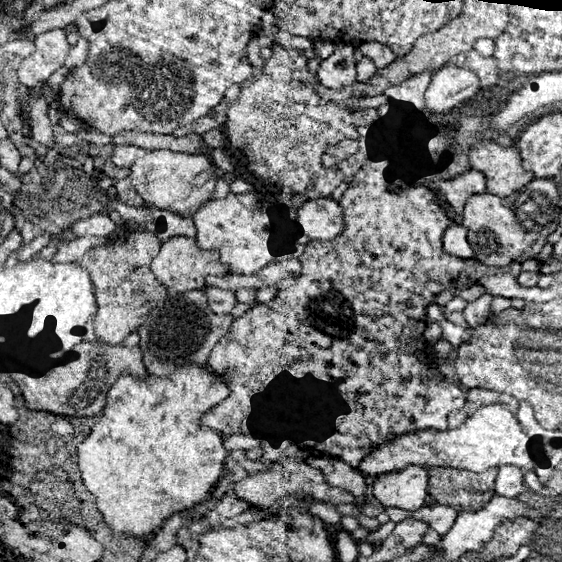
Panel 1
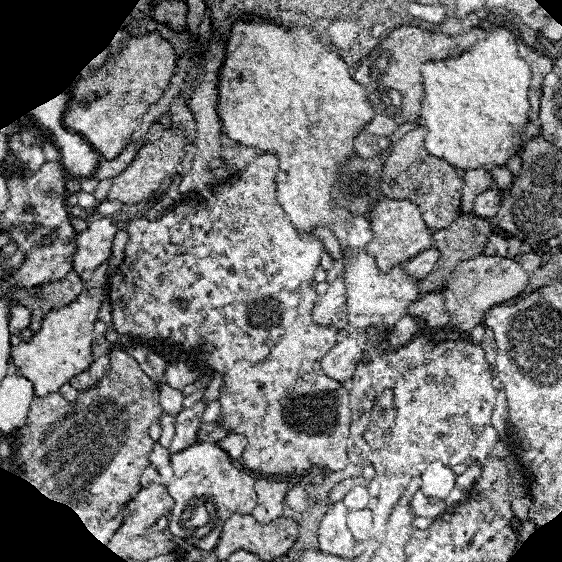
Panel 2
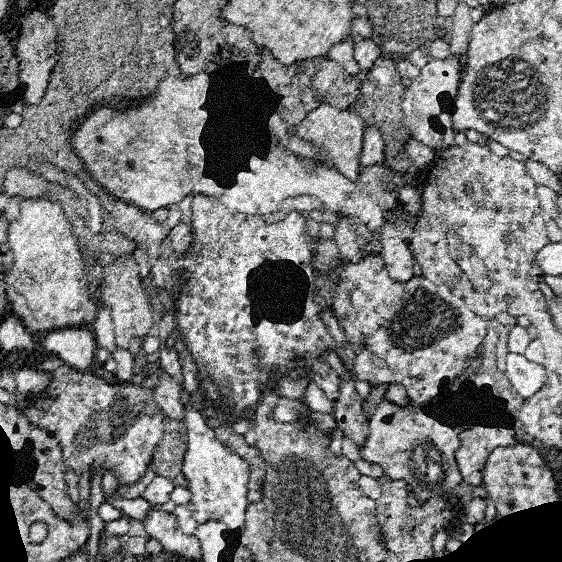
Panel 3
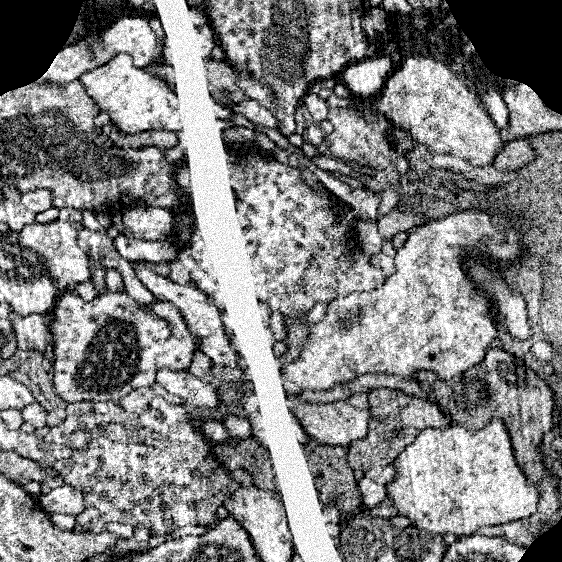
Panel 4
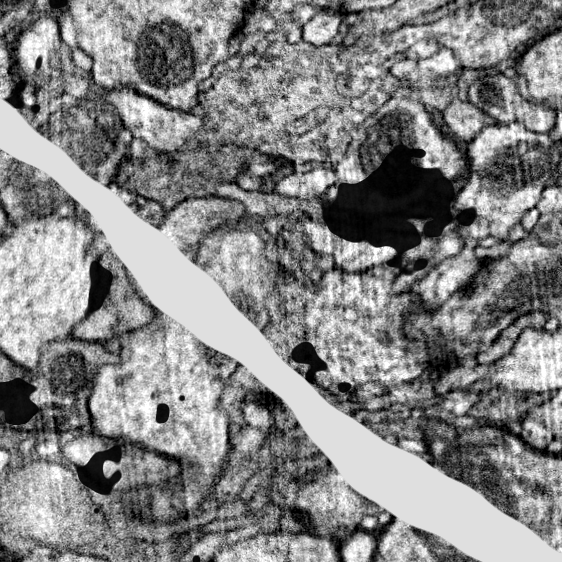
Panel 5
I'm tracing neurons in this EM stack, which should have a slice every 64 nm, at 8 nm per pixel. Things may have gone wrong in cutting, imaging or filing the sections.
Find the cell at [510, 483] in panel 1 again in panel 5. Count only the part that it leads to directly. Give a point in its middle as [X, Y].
[535, 434]

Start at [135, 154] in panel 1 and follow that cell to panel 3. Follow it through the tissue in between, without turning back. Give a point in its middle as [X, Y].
[440, 49]

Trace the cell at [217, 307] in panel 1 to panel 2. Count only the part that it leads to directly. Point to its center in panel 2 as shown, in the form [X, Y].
[358, 234]

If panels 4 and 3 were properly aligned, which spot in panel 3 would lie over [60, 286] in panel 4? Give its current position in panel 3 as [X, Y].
[411, 411]

